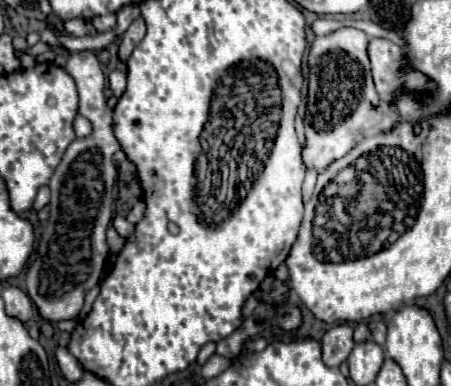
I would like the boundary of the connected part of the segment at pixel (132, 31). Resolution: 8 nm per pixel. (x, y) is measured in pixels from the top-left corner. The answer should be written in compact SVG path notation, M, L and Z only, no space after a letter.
M136 18L136 20L130 24L130 28L124 32L122 40L120 40L120 50L118 50L120 60L128 60L128 56L130 56L132 50L134 50L134 46L144 38L144 34L146 34L146 24L144 24L142 18Z

